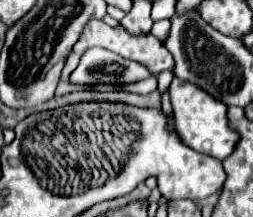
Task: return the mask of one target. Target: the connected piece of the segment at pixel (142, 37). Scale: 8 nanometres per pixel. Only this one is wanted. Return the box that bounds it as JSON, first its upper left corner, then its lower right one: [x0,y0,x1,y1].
[62,20,174,82]

